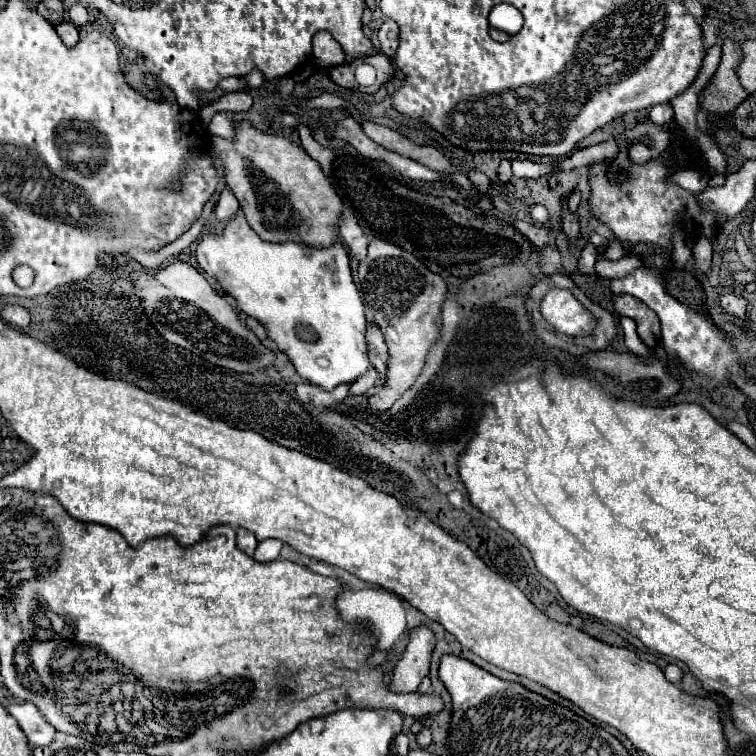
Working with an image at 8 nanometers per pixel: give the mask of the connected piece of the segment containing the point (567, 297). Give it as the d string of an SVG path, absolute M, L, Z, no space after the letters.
M564 289L548 291L542 299L540 311L550 325L566 335L588 335L596 327L594 317L574 299L570 291Z

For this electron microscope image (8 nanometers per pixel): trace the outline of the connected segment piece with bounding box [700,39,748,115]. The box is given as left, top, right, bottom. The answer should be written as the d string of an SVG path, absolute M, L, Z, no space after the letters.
M732 39L722 43L722 61L712 77L712 95L700 103L712 115L728 115L740 99L746 99L748 93L736 83L736 63L740 63L740 45Z

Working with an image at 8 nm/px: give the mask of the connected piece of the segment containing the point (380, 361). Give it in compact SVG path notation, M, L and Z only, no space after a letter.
M368 321L368 331L366 331L366 343L368 343L368 359L372 363L372 367L378 371L380 379L386 373L386 361L388 361L388 351L384 345L384 337L380 333L380 329Z

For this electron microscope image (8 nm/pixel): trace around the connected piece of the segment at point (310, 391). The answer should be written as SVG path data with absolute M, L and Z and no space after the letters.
M302 383L296 387L296 393L302 401L314 405L314 407L332 407L334 403L340 403L346 395L348 395L348 385L340 385L340 387L334 387L332 391L324 391L322 387L316 387L312 383Z

